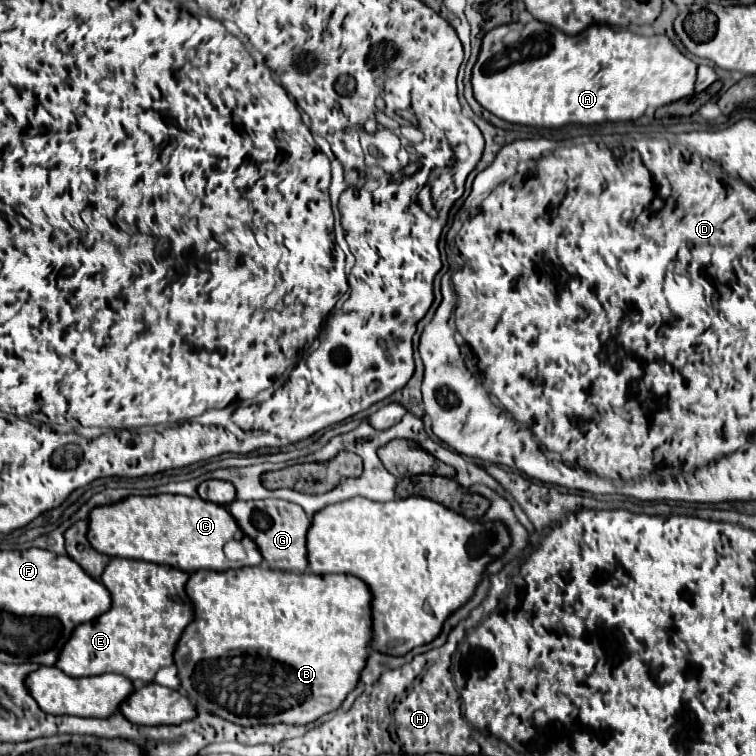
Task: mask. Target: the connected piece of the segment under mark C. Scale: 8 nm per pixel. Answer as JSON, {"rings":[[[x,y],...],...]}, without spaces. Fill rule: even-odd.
{"rings":[[[152,495],[152,497],[126,497],[112,505],[94,507],[90,511],[90,545],[108,557],[142,559],[150,563],[170,565],[186,573],[200,569],[228,571],[248,565],[260,565],[262,557],[258,547],[246,537],[246,561],[230,561],[224,555],[224,545],[236,539],[238,525],[226,507],[186,495]]]}

